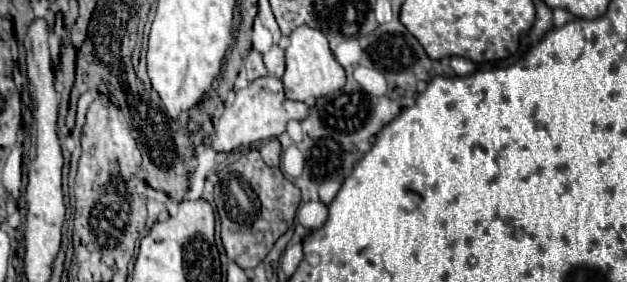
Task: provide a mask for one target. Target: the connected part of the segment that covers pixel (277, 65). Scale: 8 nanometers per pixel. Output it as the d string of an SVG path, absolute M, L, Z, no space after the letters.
M273 46L267 54L263 54L263 62L269 70L269 76L281 78L285 72L285 52L279 46Z

